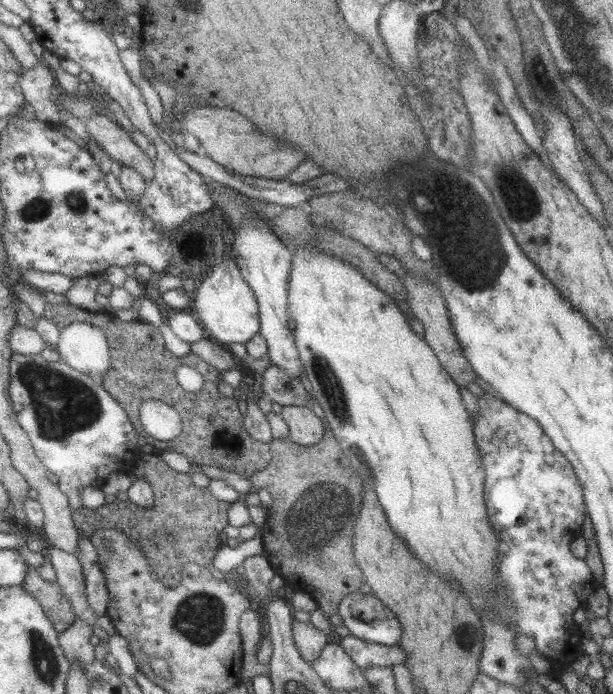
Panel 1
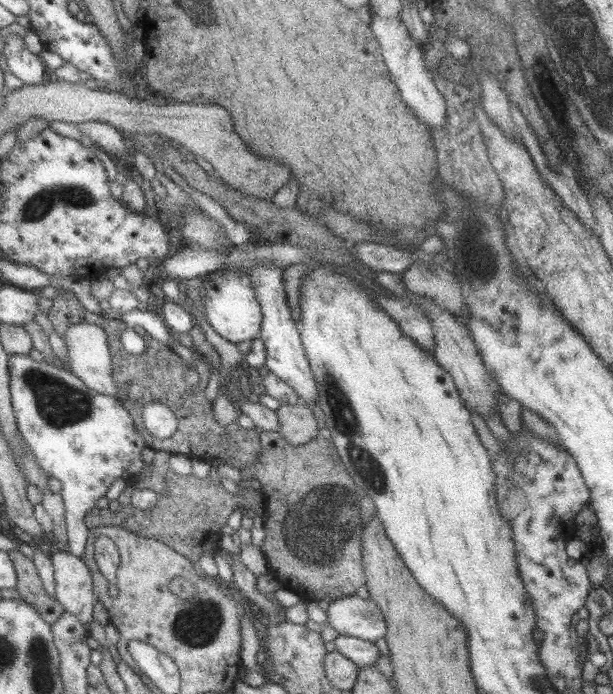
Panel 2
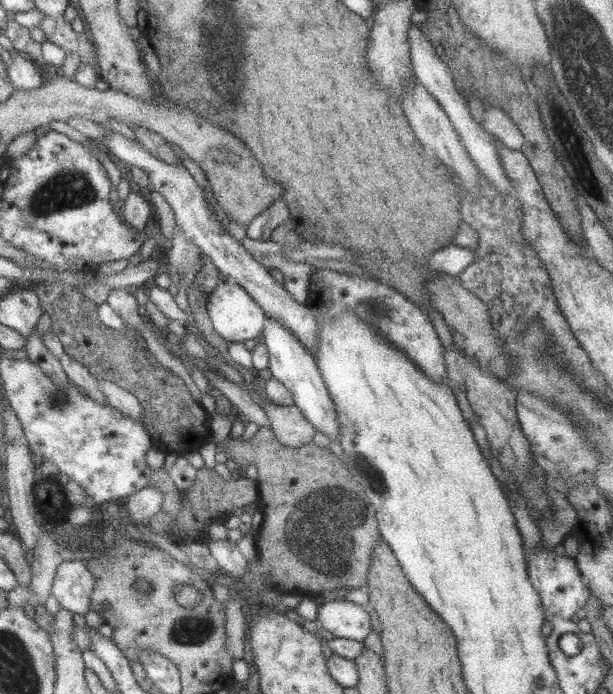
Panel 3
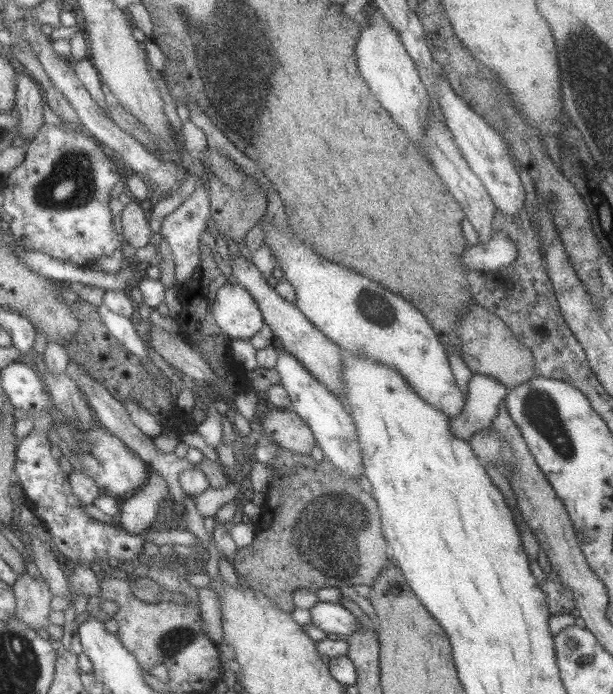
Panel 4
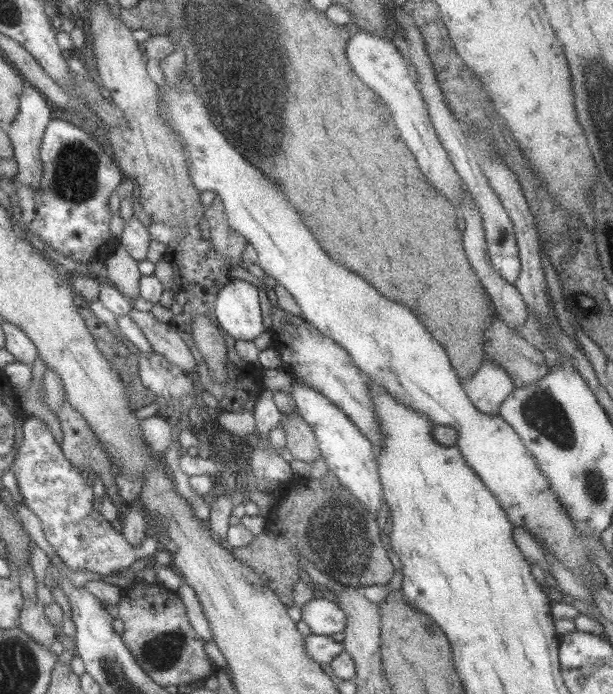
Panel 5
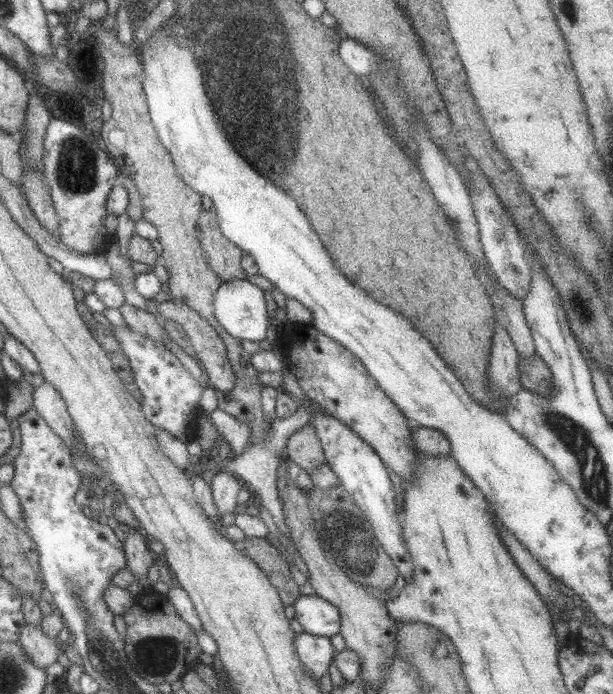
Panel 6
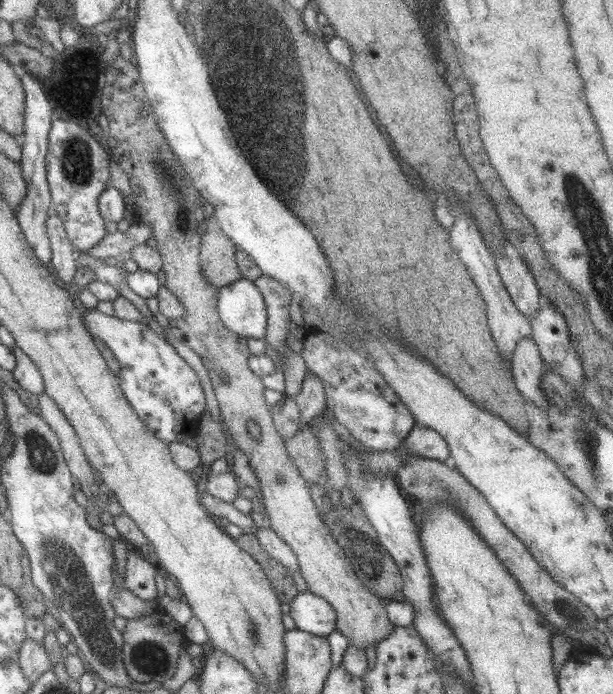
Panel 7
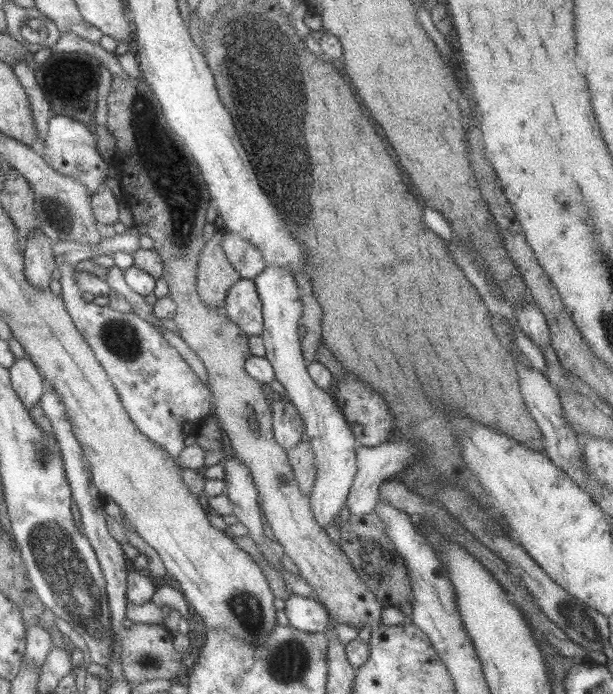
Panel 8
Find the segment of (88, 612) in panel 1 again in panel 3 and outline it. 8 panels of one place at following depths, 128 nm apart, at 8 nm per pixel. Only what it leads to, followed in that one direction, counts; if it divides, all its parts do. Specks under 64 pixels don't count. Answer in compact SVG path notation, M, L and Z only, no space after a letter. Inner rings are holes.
M65 560L57 565L54 580L51 586L51 595L55 597L61 609L70 613L85 614L89 610L89 599L93 591L95 577L86 567L85 560Z

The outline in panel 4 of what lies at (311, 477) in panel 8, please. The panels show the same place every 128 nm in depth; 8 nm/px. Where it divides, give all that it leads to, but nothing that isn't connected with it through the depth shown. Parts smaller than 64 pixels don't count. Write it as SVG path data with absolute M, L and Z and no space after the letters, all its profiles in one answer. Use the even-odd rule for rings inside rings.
M268 405L261 424L280 448L302 456L310 455L314 437L307 423L291 408L278 409Z

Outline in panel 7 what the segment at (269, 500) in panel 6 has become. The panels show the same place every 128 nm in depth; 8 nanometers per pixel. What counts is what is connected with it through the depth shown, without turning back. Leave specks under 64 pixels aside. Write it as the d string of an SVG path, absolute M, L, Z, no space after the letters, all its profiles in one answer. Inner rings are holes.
M308 371L302 383L299 393L294 396L297 408L299 408L299 426L306 428L313 421L315 416L319 416L325 411L325 391L322 390L321 382L315 379Z

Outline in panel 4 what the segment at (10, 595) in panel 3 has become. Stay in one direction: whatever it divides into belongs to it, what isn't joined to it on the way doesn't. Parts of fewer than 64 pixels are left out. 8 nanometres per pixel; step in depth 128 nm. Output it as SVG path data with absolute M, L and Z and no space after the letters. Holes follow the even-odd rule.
M26 573L18 575L12 592L16 606L14 616L17 619L35 631L49 625L52 595L41 575L37 578L28 577Z

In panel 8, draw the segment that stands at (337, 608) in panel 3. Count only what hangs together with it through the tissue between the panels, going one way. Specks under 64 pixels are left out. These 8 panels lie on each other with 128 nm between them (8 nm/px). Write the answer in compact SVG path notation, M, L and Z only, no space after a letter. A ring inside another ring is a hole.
M291 595L284 600L283 612L288 625L303 632L322 632L327 628L327 611L323 604L309 597Z

